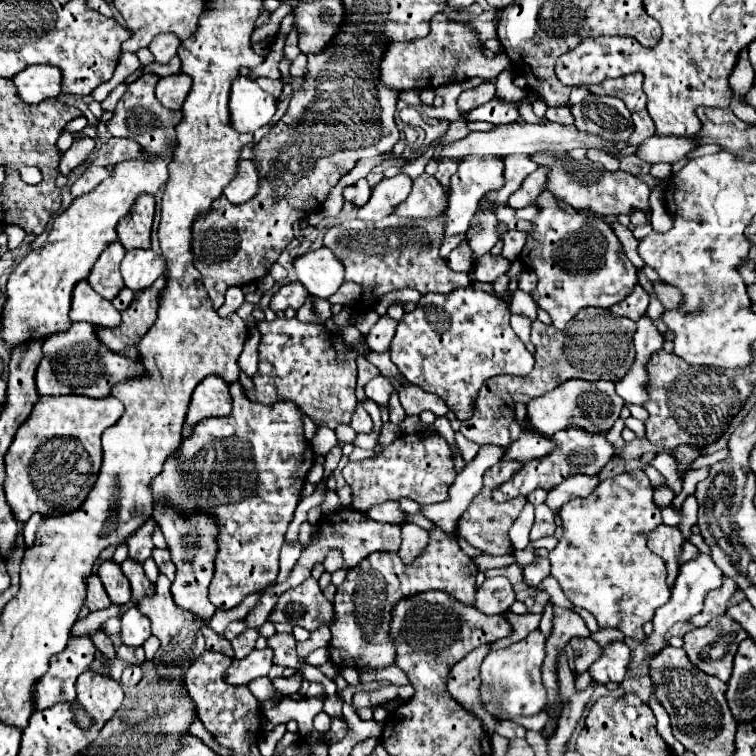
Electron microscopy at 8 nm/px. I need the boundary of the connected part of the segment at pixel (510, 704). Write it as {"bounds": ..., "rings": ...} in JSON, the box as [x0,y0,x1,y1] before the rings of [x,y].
{"bounds":[481,630,547,716],"rings":[[[535,630],[521,642],[515,642],[503,650],[493,650],[481,664],[481,700],[489,714],[519,714],[533,716],[547,704],[547,690],[541,680],[541,668],[545,660],[545,636]]]}

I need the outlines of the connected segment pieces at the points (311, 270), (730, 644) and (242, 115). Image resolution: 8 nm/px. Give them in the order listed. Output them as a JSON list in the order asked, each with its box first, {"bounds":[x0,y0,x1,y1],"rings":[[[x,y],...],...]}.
[{"bounds":[291,246,345,298],"rings":[[[325,246],[293,258],[291,266],[297,274],[297,280],[309,290],[309,294],[317,298],[329,298],[345,282],[343,264]]]},{"bounds":[683,616,749,682],"rings":[[[717,616],[713,618],[707,626],[703,628],[693,628],[691,632],[687,632],[683,636],[685,640],[685,652],[691,660],[693,666],[697,666],[699,670],[703,670],[705,674],[711,674],[715,678],[719,678],[721,682],[727,682],[731,672],[733,672],[733,658],[737,654],[737,648],[739,648],[739,642],[745,640],[749,634],[733,620],[729,620],[729,616]]]},{"bounds":[229,76,277,134],"rings":[[[239,76],[233,80],[229,112],[231,112],[231,128],[235,132],[255,134],[259,128],[271,122],[277,104],[273,96],[265,94],[255,80],[249,76]]]}]

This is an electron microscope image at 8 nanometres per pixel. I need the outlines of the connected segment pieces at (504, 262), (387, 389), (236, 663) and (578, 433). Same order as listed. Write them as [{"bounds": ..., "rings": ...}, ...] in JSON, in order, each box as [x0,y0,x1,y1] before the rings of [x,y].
[{"bounds":[475,254,511,282],"rings":[[[487,254],[483,258],[477,260],[477,270],[475,270],[475,276],[477,280],[481,282],[493,282],[497,280],[499,276],[507,274],[511,268],[511,260],[503,258],[503,256],[493,256],[493,254]]]},{"bounds":[365,376,393,404],"rings":[[[377,376],[377,378],[373,378],[373,380],[369,380],[369,382],[365,384],[365,394],[367,394],[367,398],[375,400],[377,404],[387,404],[391,392],[393,392],[393,386],[391,386],[389,380],[383,378],[383,376]]]},{"bounds":[225,648,273,686],"rings":[[[269,648],[253,650],[247,658],[233,660],[231,668],[225,672],[225,680],[233,686],[247,684],[255,678],[267,676],[271,666],[273,666],[273,652],[269,652]]]},{"bounds":[493,428,613,502],"rings":[[[565,428],[557,434],[553,434],[553,440],[557,442],[557,448],[551,454],[523,464],[523,468],[511,480],[507,480],[505,484],[501,484],[499,488],[493,490],[493,498],[497,502],[511,500],[519,494],[527,496],[535,488],[551,490],[557,484],[561,484],[563,480],[567,480],[569,476],[577,474],[577,472],[581,472],[581,474],[599,474],[601,468],[613,458],[613,446],[607,440],[607,436],[601,434],[601,432],[593,434],[593,432],[585,432],[583,428]]]}]

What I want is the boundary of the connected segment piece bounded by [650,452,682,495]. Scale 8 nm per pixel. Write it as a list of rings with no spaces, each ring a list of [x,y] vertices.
[[[667,452],[658,453],[651,461],[650,465],[655,467],[665,478],[666,485],[678,495],[682,486],[676,486],[676,480],[680,482],[680,476],[677,472],[677,460]]]

